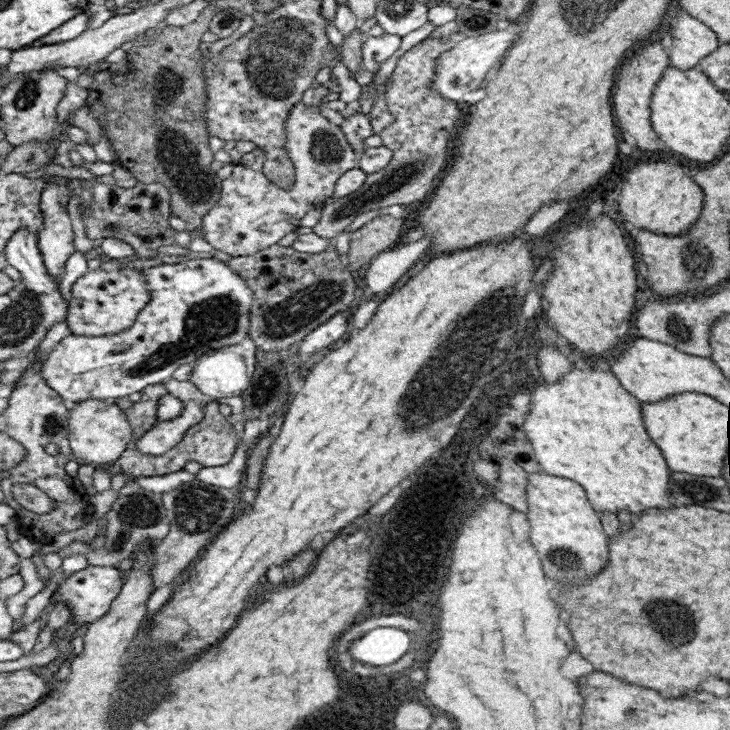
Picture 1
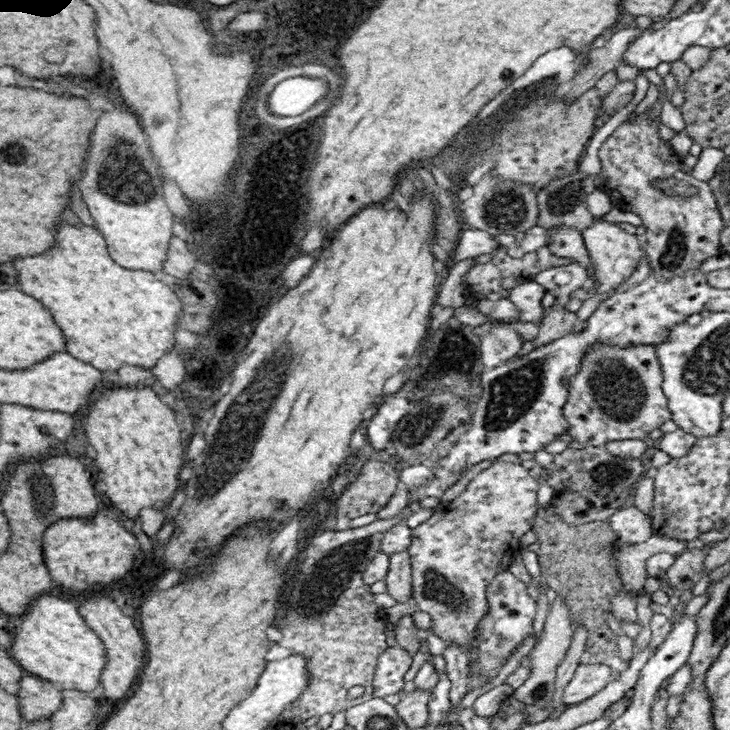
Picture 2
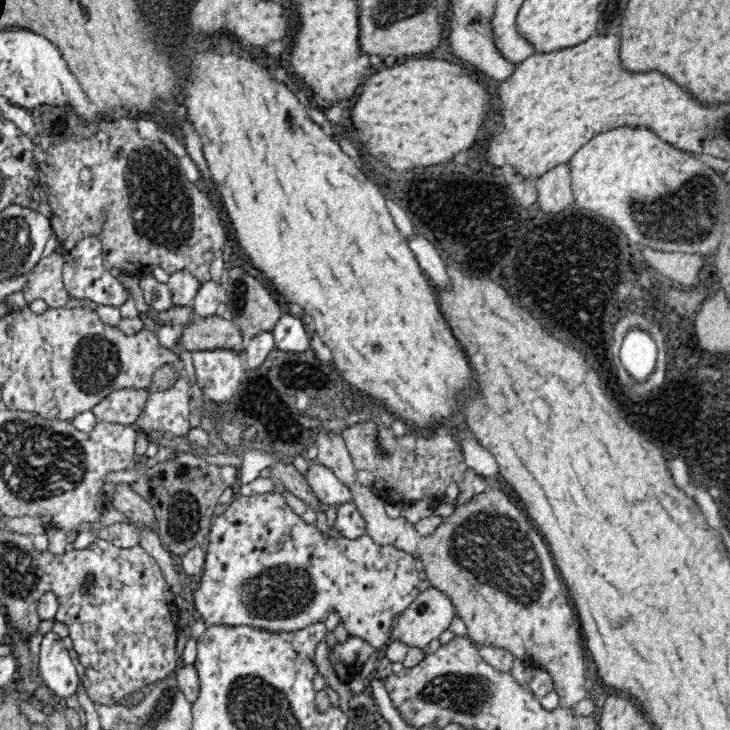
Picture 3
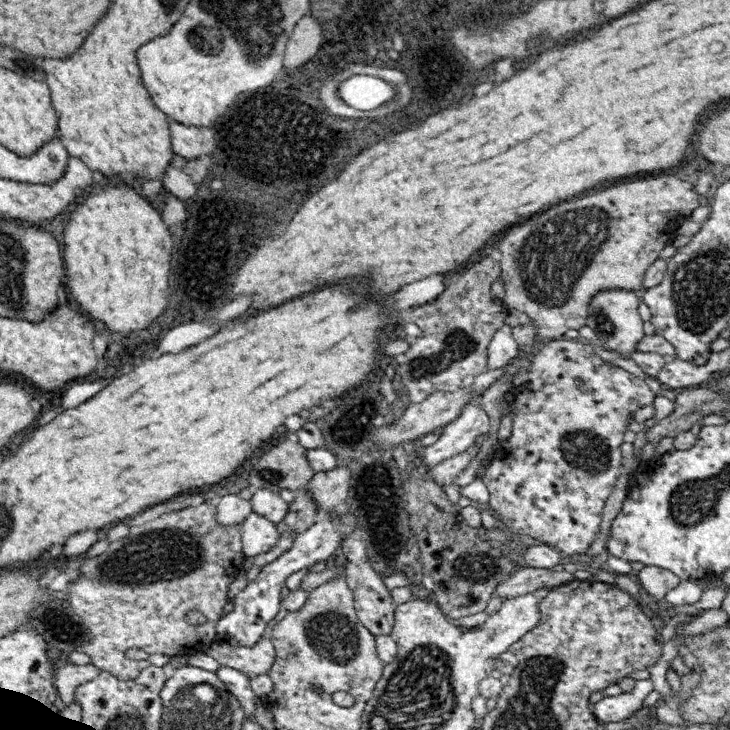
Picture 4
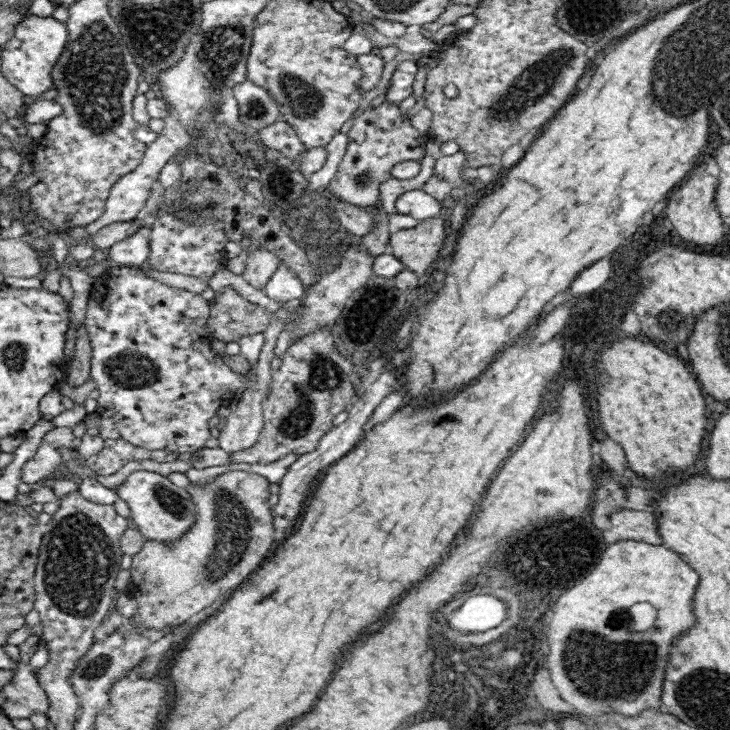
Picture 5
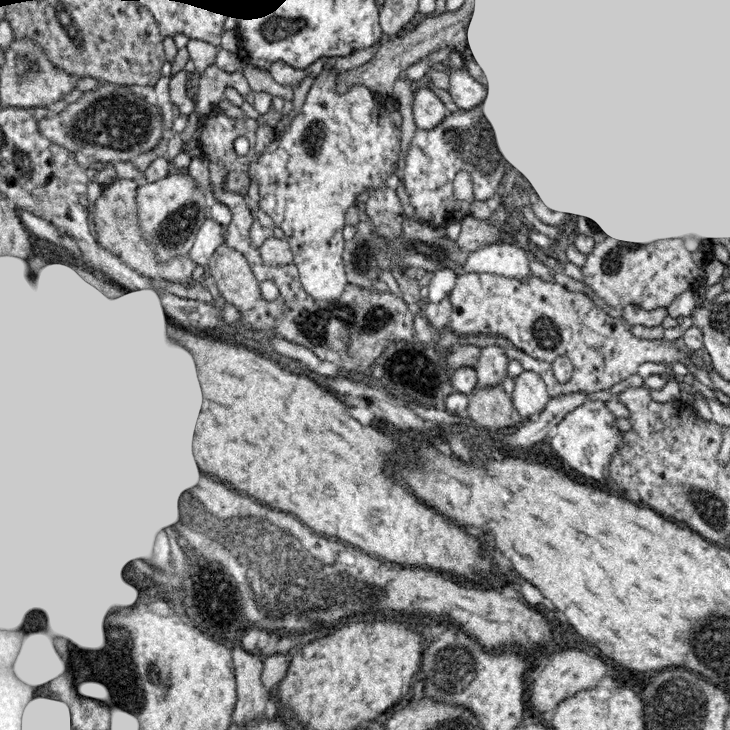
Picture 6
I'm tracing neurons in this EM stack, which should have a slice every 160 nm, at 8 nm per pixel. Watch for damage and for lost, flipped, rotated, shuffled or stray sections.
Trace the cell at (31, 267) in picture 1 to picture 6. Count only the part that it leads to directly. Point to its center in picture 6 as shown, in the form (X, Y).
(303, 11)

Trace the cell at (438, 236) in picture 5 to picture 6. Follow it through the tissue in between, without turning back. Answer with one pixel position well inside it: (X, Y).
(490, 405)

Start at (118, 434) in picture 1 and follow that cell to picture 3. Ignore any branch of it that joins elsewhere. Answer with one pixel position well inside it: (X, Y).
(429, 615)

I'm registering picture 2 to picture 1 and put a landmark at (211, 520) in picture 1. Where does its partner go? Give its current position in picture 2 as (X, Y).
(498, 191)

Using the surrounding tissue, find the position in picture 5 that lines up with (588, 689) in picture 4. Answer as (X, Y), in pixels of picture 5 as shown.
(45, 136)

